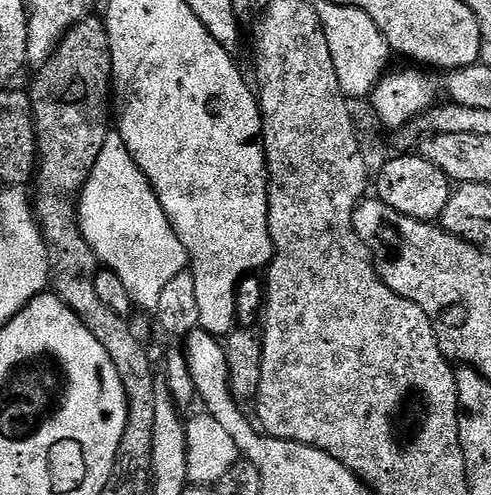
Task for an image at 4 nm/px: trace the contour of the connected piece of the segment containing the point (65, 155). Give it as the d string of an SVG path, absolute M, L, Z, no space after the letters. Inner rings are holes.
M90 16L75 24L65 38L57 46L45 65L36 71L33 83L27 86L27 93L33 105L33 128L37 132L37 173L35 187L38 198L35 198L35 217L41 227L41 237L49 250L51 267L51 290L58 298L87 324L87 328L103 344L107 356L111 356L111 364L115 364L115 372L119 372L119 380L123 380L123 388L129 405L127 428L123 432L123 440L117 449L117 459L113 465L115 478L143 478L145 472L152 472L152 437L155 423L154 373L155 367L149 359L147 351L141 347L137 334L128 325L126 319L120 318L95 293L95 276L99 263L91 244L81 231L81 223L77 217L78 195L87 184L95 164L99 160L99 152L103 152L103 144L107 144L107 136L111 133L111 87L113 84L113 61L111 48L104 21L100 17Z

